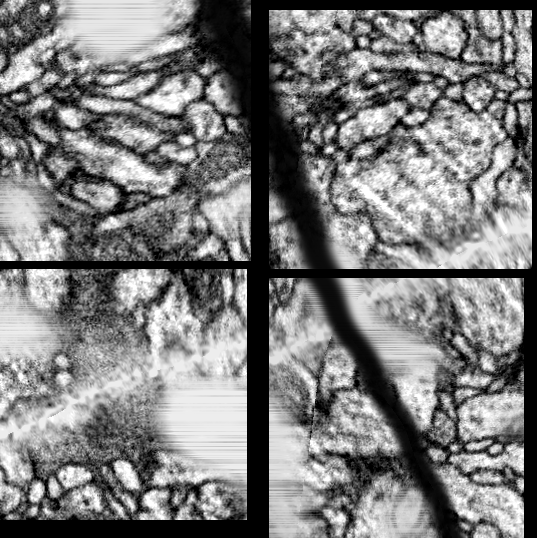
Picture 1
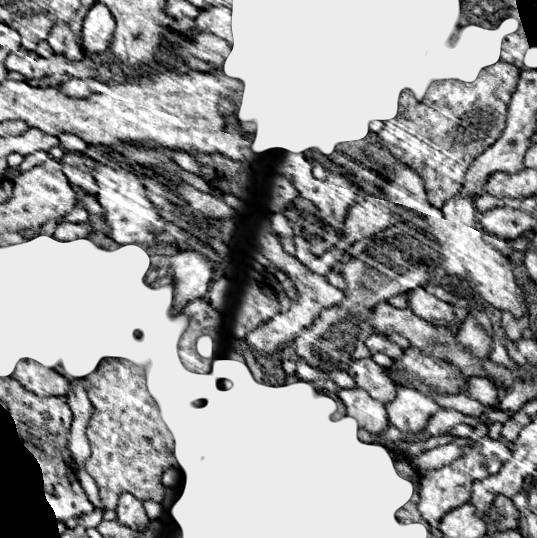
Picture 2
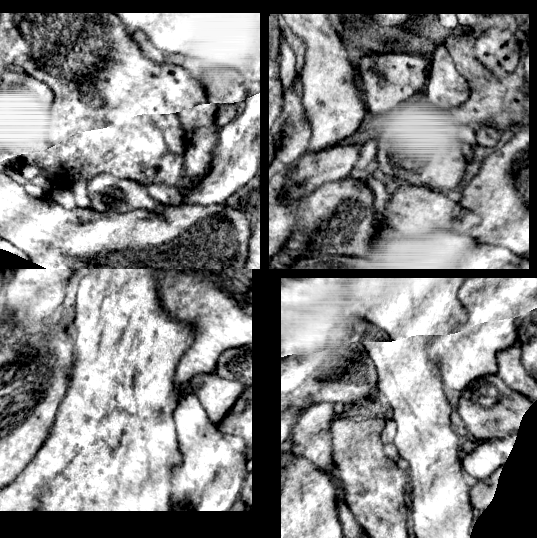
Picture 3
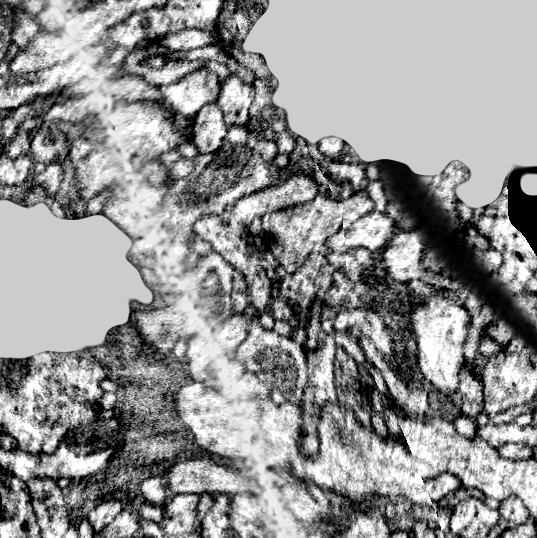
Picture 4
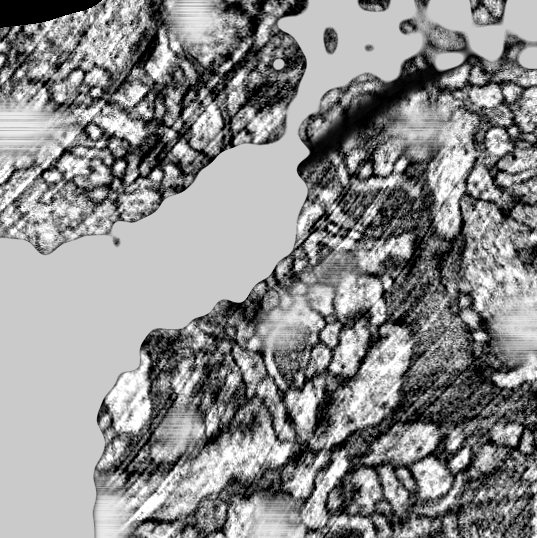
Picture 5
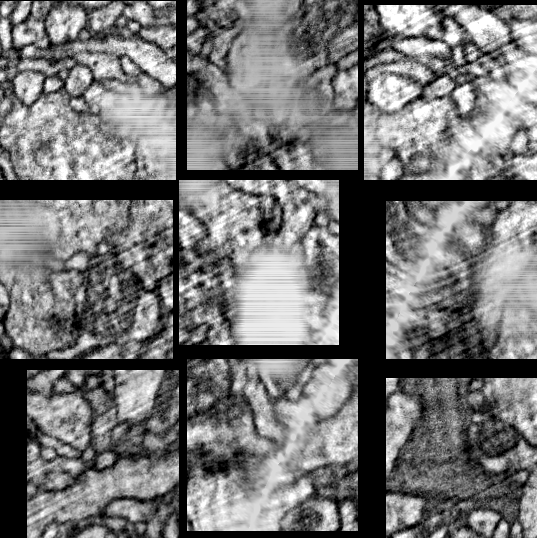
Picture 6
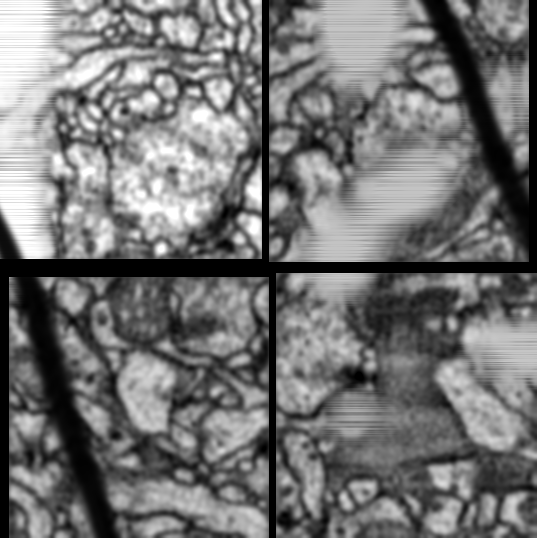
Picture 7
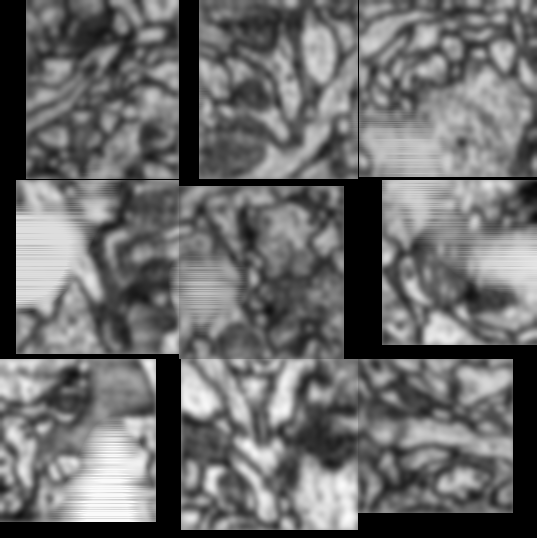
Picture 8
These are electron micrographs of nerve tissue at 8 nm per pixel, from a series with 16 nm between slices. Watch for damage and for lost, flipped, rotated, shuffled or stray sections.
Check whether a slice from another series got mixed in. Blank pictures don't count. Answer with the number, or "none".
3

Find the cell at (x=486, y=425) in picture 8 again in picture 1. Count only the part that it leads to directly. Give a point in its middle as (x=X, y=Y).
(x=486, y=477)

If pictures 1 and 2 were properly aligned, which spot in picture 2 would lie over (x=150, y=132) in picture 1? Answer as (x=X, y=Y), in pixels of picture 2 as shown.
(x=414, y=369)

